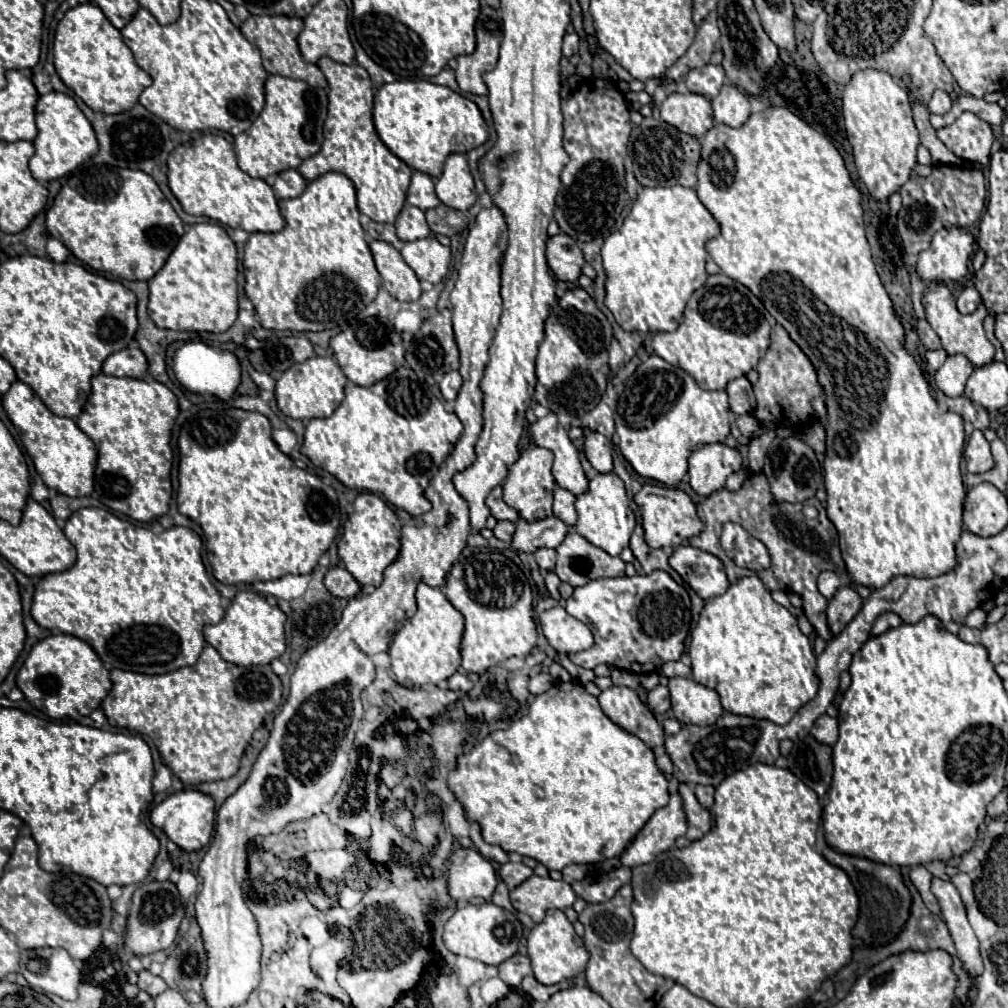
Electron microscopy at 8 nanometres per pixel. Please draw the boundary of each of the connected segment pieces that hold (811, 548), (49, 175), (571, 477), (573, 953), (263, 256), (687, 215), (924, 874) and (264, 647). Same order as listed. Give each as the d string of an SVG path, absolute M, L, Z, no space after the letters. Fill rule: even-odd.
M753 473L745 479L745 483L739 491L729 493L727 489L721 489L719 493L709 495L703 503L697 505L697 513L699 513L701 521L705 523L705 529L697 537L691 537L689 543L697 549L703 549L707 553L717 555L725 565L729 583L735 583L741 577L749 575L747 569L733 567L731 559L727 557L727 553L723 551L723 547L719 543L723 523L733 521L733 523L743 525L753 537L763 541L765 547L769 549L773 565L759 573L765 587L769 591L781 589L781 591L797 593L803 599L803 611L805 611L809 623L815 627L815 631L825 641L831 641L831 633L827 629L827 613L825 613L827 599L817 591L817 577L821 571L835 571L837 575L845 577L847 569L845 569L845 561L843 561L843 555L839 549L839 533L837 533L835 525L829 521L825 507L819 503L817 497L811 497L805 503L777 503L771 493L771 487L769 487L765 473ZM805 507L815 507L817 517L813 517L813 519L807 517L803 513Z
M59 91L41 95L35 107L35 121L39 135L33 141L35 155L29 161L29 169L37 181L47 183L53 179L61 179L99 153L99 141L95 137L95 131L73 97Z
M547 413L535 425L529 425L529 435L531 443L553 451L553 477L559 487L571 491L575 497L589 491L589 479L581 467L577 449L555 413Z
M549 909L545 919L533 927L533 931L527 937L527 949L529 949L535 979L543 985L555 985L567 979L575 979L585 971L589 961L589 951L585 949L583 937L575 933L573 925L559 909Z
M325 173L311 181L303 195L279 203L287 227L279 233L251 233L245 253L245 293L255 305L259 323L273 331L325 331L347 329L349 321L365 309L379 291L381 275L359 223L355 185L343 173Z
M683 185L643 187L623 227L611 233L601 247L603 267L607 273L605 305L611 309L615 321L625 331L639 331L639 333L675 331L679 323L683 321L683 311L689 297L707 281L705 243L717 237L719 233L721 233L719 223L707 211L707 207L699 201L695 189L683 187Z
M913 867L911 873L909 873L909 879L911 879L911 883L915 885L915 889L919 891L919 895L921 895L921 899L925 901L927 909L929 909L931 913L935 913L935 915L941 915L941 909L939 909L939 905L937 905L937 899L935 899L935 895L933 895L931 889L929 889L931 877L933 877L933 875L931 875L925 867Z
M243 591L243 593L237 593L223 621L219 621L217 625L207 625L203 629L203 635L205 635L205 641L211 647L215 647L219 655L229 663L235 663L239 667L267 665L273 659L281 657L283 651L287 649L285 621L287 621L287 615L279 607L271 607L263 595L255 591Z

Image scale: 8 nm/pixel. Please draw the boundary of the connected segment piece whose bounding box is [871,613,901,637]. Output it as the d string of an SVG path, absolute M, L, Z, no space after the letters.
M885 613L885 615L881 615L881 617L875 621L875 625L873 625L873 629L871 629L871 637L877 637L877 635L885 633L887 629L899 627L899 625L901 625L901 619L895 617L895 613Z

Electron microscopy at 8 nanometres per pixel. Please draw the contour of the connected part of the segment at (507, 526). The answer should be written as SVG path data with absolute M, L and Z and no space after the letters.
M499 521L499 523L497 523L497 527L493 529L493 533L495 533L495 537L497 537L499 541L511 543L513 533L515 533L515 525L513 525L513 523L509 523L509 521Z

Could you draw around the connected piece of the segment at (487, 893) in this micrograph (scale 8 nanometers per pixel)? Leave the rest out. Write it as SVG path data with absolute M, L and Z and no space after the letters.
M455 849L449 859L449 893L455 899L491 899L497 887L497 873L489 859L477 849Z

